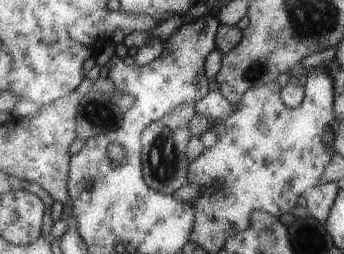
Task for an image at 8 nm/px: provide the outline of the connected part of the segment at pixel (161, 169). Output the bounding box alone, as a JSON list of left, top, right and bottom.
[143,101,198,195]

